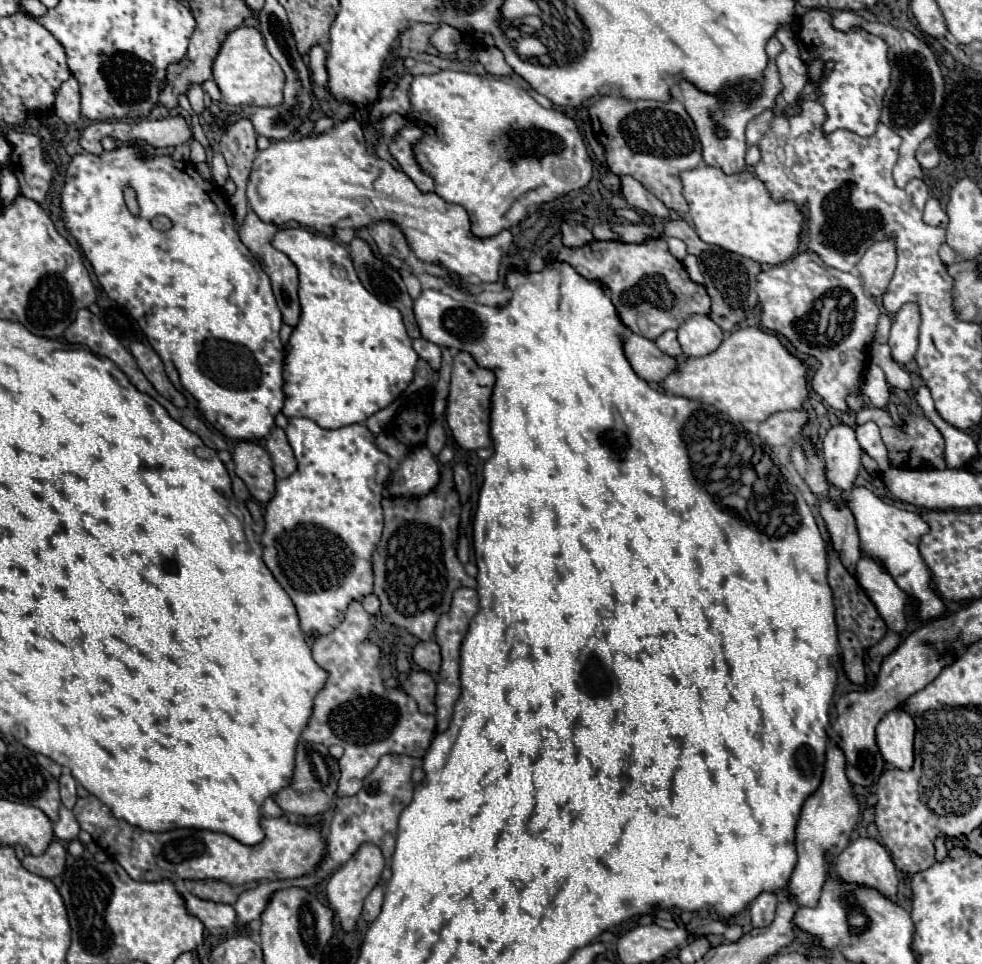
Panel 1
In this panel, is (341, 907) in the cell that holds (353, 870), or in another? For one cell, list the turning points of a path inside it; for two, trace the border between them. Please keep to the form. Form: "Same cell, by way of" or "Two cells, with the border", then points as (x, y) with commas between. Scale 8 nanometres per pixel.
Same cell, by way of (336, 885)

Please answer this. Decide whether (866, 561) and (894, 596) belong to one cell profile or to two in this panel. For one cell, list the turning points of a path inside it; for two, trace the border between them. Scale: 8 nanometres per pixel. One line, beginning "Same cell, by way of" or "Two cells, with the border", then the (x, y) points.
Same cell, by way of (882, 579)

